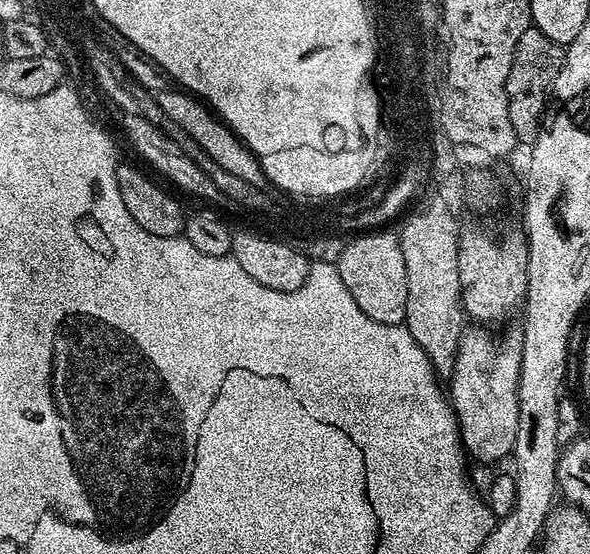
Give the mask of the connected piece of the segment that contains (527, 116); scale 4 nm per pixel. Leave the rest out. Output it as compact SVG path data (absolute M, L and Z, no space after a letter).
M531 27L527 31L523 31L523 35L519 35L519 43L515 47L515 59L511 63L511 71L507 79L507 107L511 115L511 127L515 127L518 142L532 143L537 138L537 131L541 128L541 122L551 101L553 84L564 61L565 49L559 43L547 39L547 35L543 35L543 31Z

